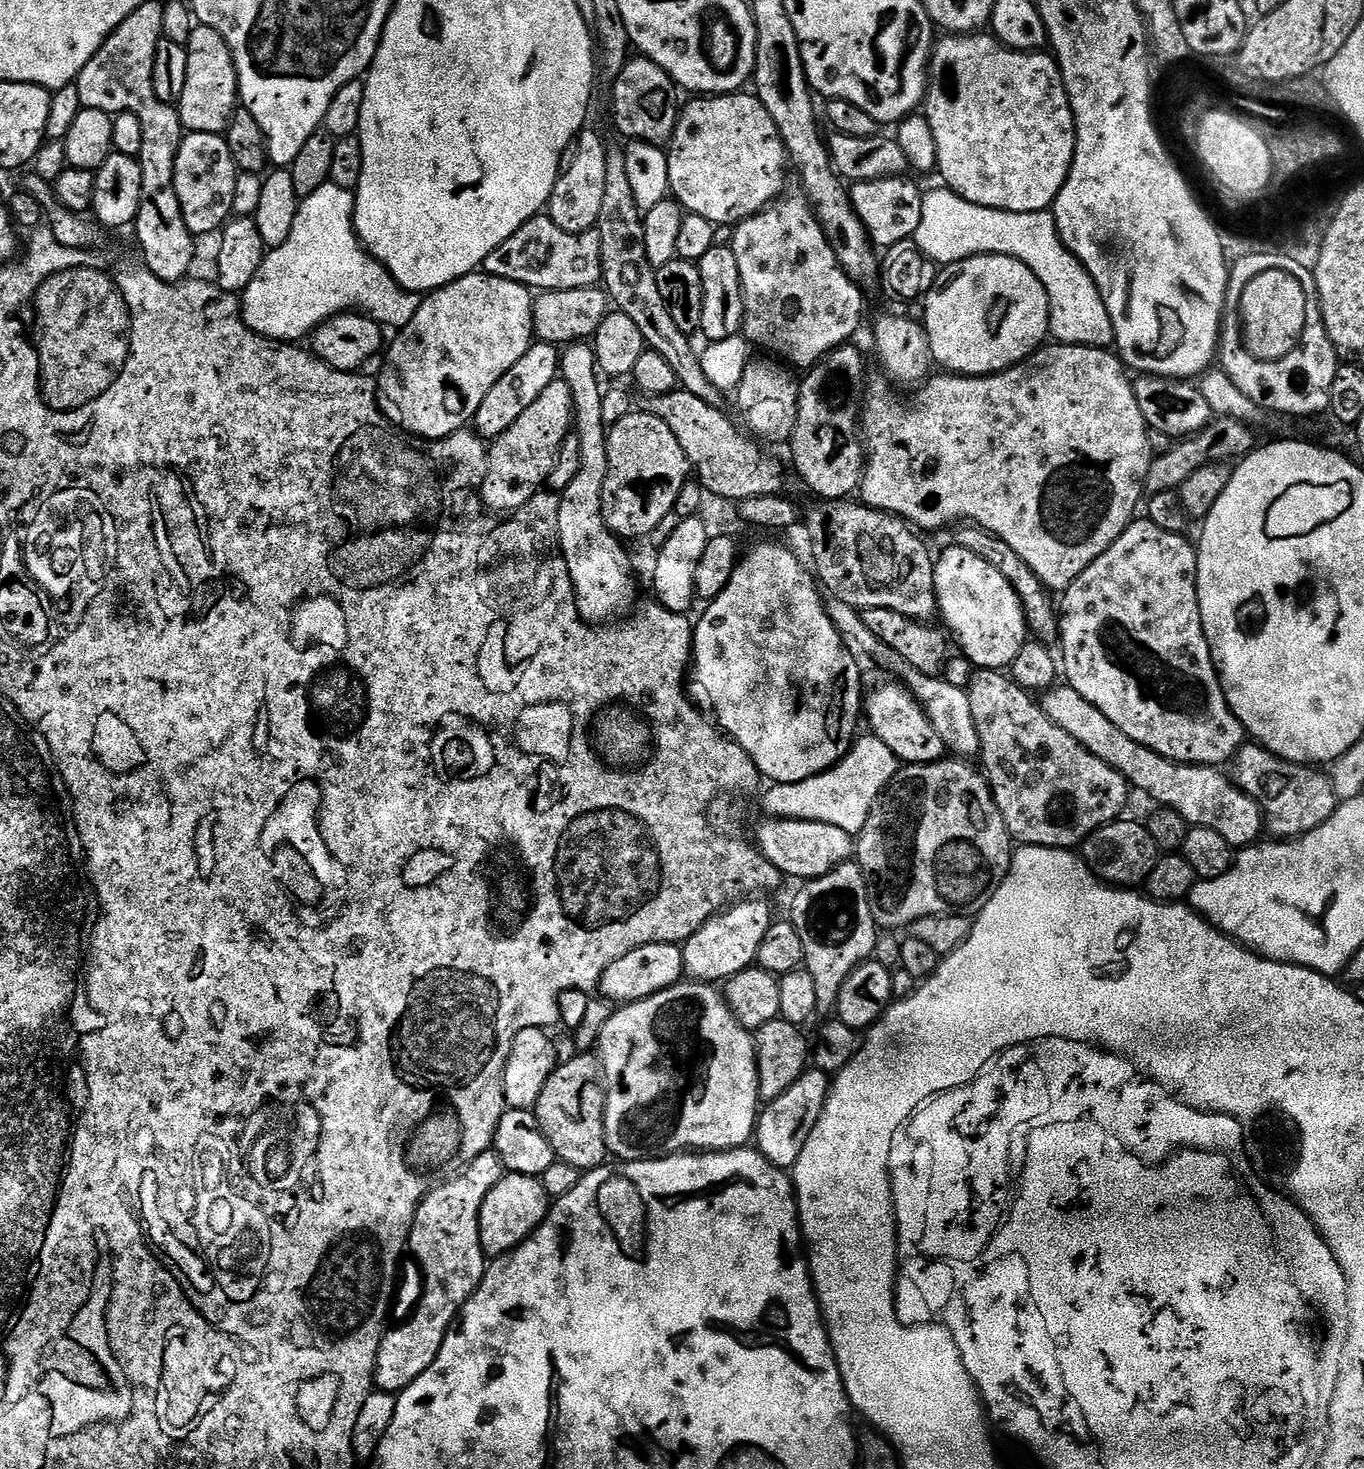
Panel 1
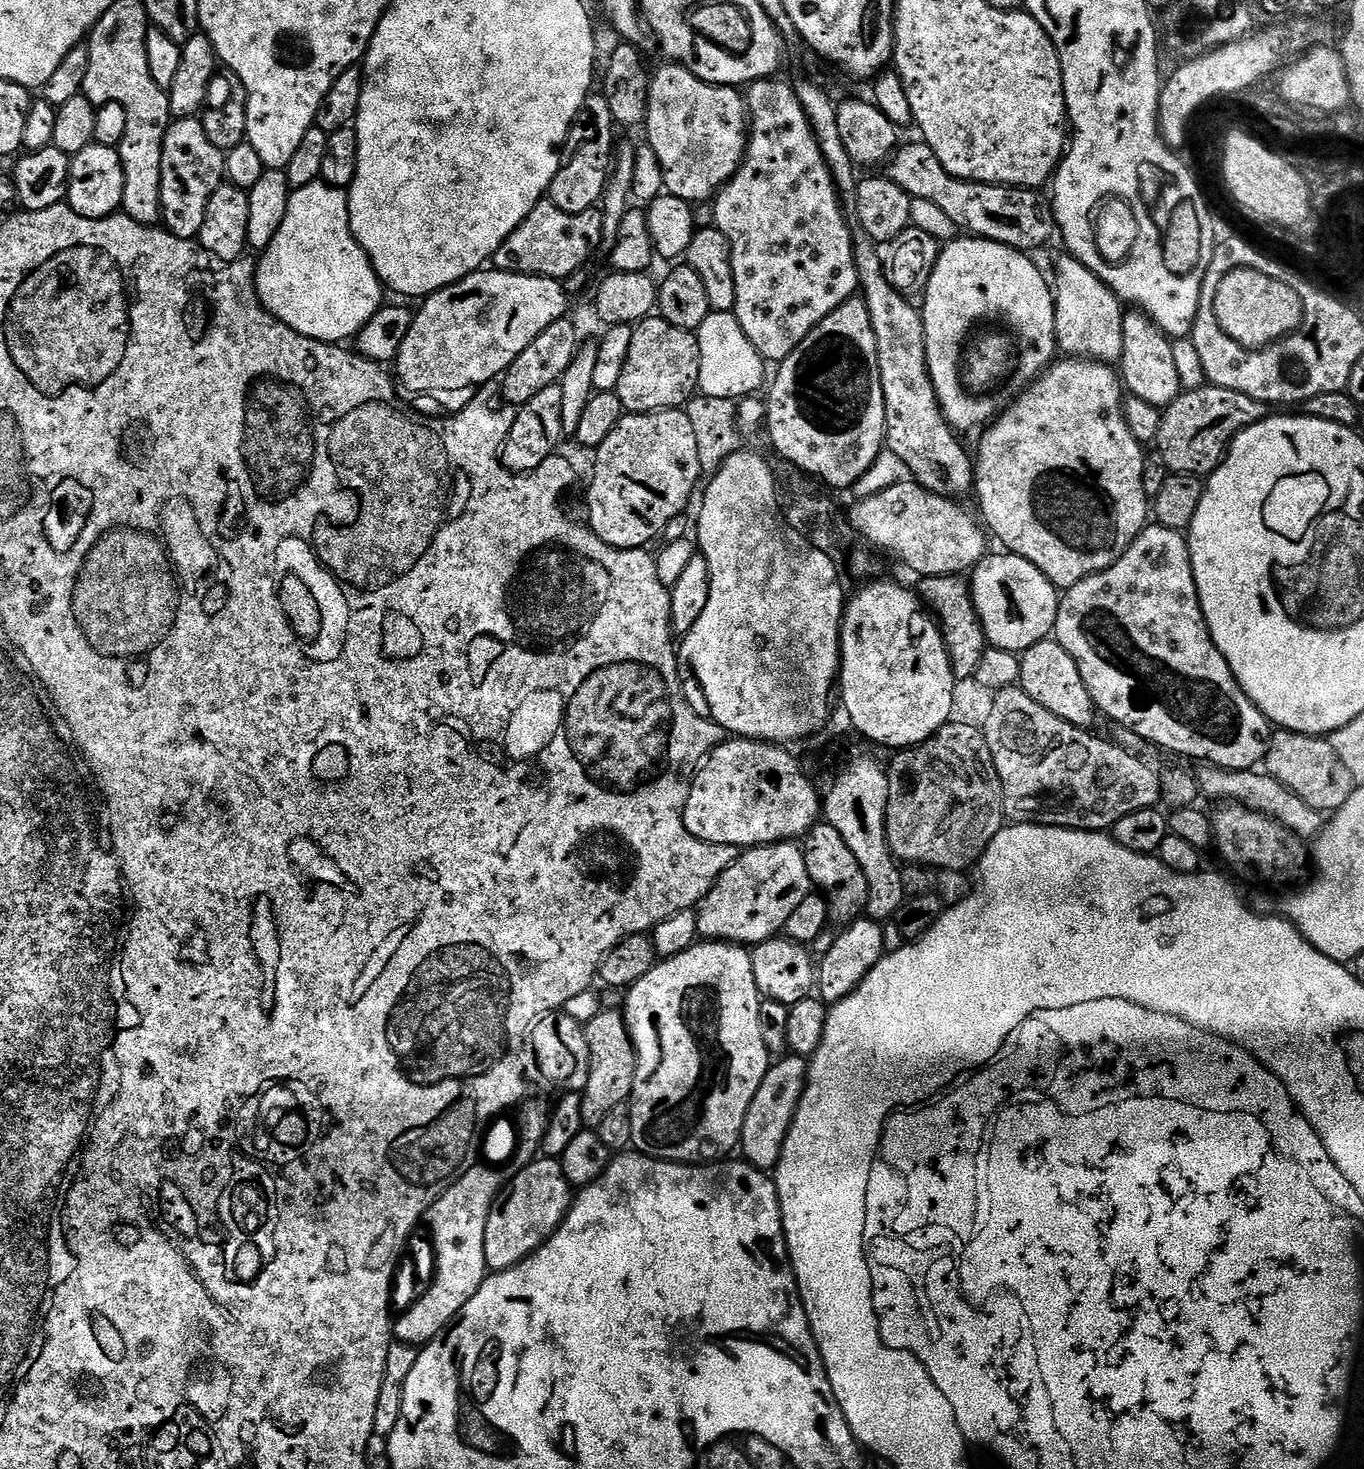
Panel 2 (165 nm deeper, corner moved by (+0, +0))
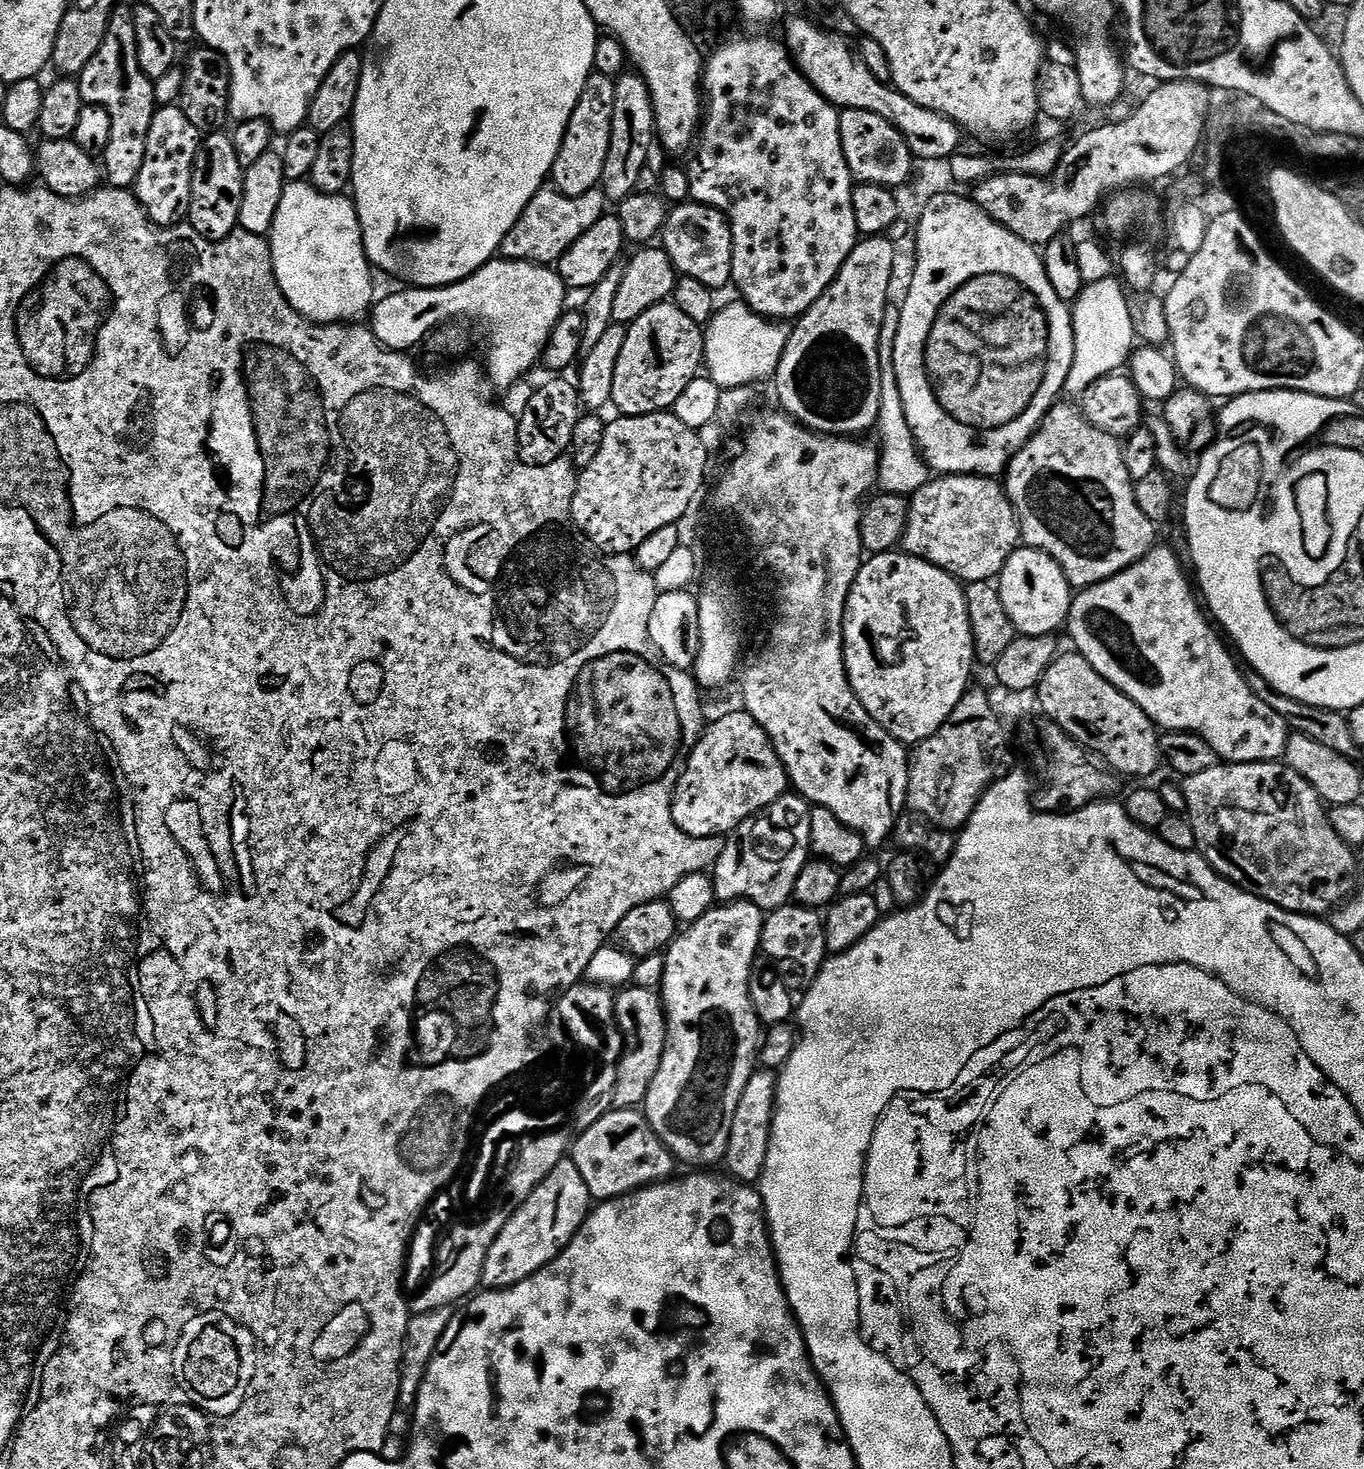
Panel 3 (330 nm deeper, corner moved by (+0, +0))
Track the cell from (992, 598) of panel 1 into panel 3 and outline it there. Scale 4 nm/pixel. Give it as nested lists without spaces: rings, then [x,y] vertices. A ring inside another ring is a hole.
[[[1027,546],[1018,547],[1000,572],[998,587],[1002,606],[1006,606],[1006,614],[1010,614],[1010,622],[1014,622],[1019,635],[1052,636],[1065,627],[1068,612],[1072,609],[1074,589],[1050,554]]]

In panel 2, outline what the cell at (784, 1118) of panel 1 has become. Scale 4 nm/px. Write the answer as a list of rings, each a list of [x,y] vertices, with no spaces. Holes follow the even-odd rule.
[[[785,1054],[769,1067],[768,1073],[762,1078],[762,1086],[758,1086],[758,1094],[754,1094],[750,1110],[746,1110],[746,1122],[742,1122],[739,1143],[742,1152],[744,1148],[743,1159],[755,1168],[772,1170],[780,1161],[794,1114],[808,1084],[808,1066],[809,1061],[805,1057]]]

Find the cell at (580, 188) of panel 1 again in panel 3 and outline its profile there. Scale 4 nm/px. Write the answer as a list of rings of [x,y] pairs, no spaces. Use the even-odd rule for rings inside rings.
[[[593,71],[586,86],[582,86],[578,106],[574,106],[574,114],[570,114],[570,122],[566,126],[566,134],[562,138],[558,158],[554,158],[550,180],[557,192],[567,196],[581,196],[601,183],[607,151],[610,150],[611,112],[614,110],[614,96],[613,77]]]

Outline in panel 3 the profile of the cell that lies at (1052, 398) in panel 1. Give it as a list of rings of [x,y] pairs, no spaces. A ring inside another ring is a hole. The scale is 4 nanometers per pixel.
[[[1057,402],[1057,404],[1049,410],[1046,414],[1046,418],[1040,423],[1040,429],[1031,436],[1026,442],[1026,446],[1022,446],[1022,450],[1018,450],[1018,454],[1015,458],[1008,463],[1006,491],[1010,503],[1016,508],[1016,516],[1019,520],[1020,534],[1023,543],[1029,548],[1036,548],[1040,552],[1050,554],[1050,558],[1054,558],[1054,562],[1058,562],[1058,566],[1064,572],[1064,577],[1068,579],[1068,582],[1072,585],[1073,589],[1083,590],[1092,584],[1100,584],[1103,580],[1108,580],[1112,576],[1117,576],[1118,573],[1126,571],[1131,564],[1137,564],[1157,543],[1157,525],[1152,524],[1150,518],[1146,518],[1146,514],[1142,514],[1142,510],[1138,510],[1136,490],[1134,482],[1126,470],[1124,450],[1121,441],[1117,439],[1117,437],[1106,434],[1102,430],[1095,428],[1095,426],[1084,417],[1083,411],[1081,411],[1075,403]]]

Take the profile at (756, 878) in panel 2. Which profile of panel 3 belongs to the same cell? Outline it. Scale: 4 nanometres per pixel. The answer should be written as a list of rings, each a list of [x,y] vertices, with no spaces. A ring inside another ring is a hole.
[[[785,794],[771,804],[769,808],[741,824],[735,833],[736,840],[729,839],[724,845],[722,854],[714,866],[714,883],[716,886],[716,899],[720,902],[735,902],[749,900],[765,910],[780,908],[792,900],[794,882],[798,882],[798,874],[808,864],[812,852],[812,839],[810,838],[810,822],[812,821],[813,805],[809,804],[799,794]]]

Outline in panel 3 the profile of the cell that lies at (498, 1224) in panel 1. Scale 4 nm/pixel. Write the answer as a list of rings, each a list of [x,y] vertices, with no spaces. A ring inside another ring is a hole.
[[[571,1158],[564,1159],[508,1219],[494,1246],[490,1246],[490,1254],[482,1270],[481,1285],[488,1290],[509,1288],[542,1270],[551,1260],[558,1258],[561,1250],[576,1237],[593,1207],[594,1201],[586,1186],[586,1178],[582,1178]]]

